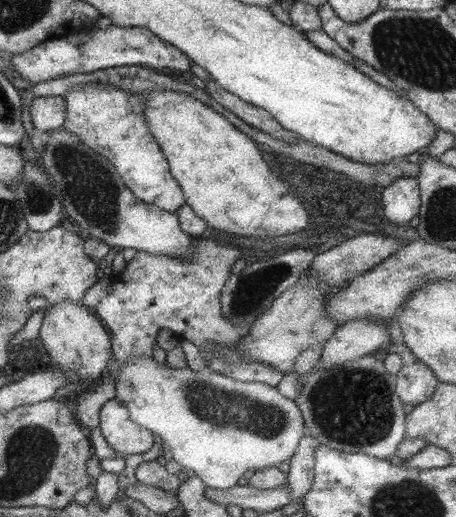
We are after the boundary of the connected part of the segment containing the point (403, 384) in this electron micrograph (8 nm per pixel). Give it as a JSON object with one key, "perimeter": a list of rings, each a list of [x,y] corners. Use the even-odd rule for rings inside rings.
{"perimeter":[[[419,361],[401,366],[396,373],[397,395],[400,396],[403,403],[411,407],[427,401],[438,384],[436,375]]]}

